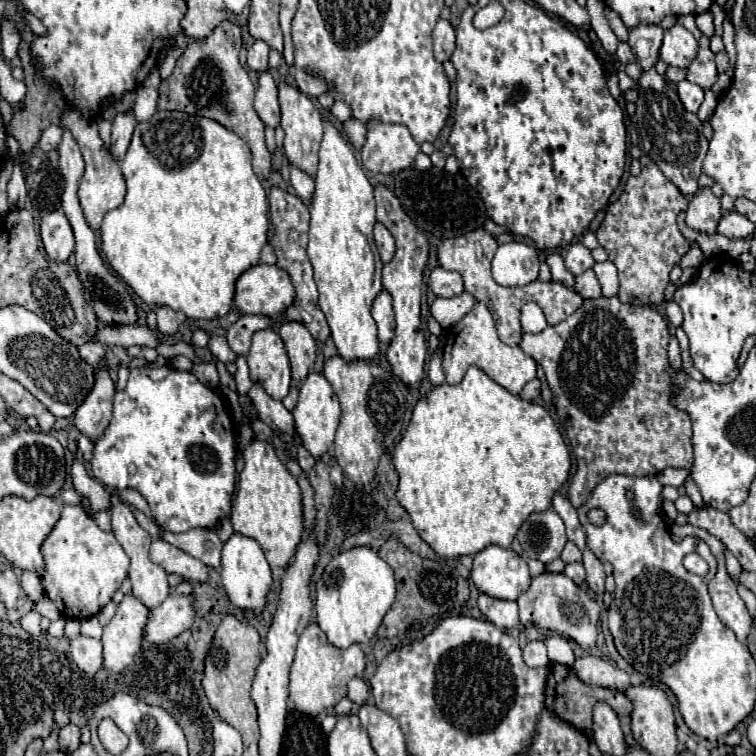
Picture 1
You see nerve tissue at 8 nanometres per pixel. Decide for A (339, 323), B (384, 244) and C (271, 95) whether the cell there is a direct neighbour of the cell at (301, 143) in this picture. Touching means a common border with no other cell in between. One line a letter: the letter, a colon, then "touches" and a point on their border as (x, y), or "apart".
A: touches (319, 145)
B: apart
C: touches (278, 102)

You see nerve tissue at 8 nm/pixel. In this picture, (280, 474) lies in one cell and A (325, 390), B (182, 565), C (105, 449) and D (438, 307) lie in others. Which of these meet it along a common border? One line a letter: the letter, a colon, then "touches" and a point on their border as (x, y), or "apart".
A: apart
B: apart
C: touches (234, 494)
D: apart

